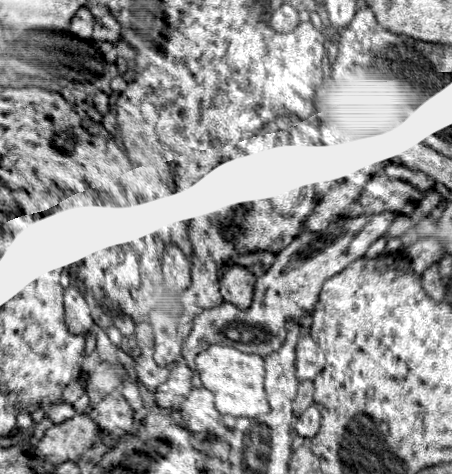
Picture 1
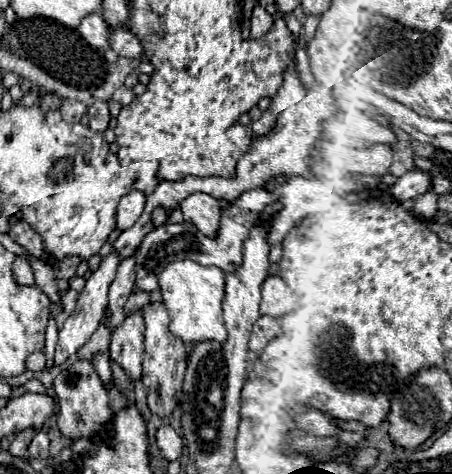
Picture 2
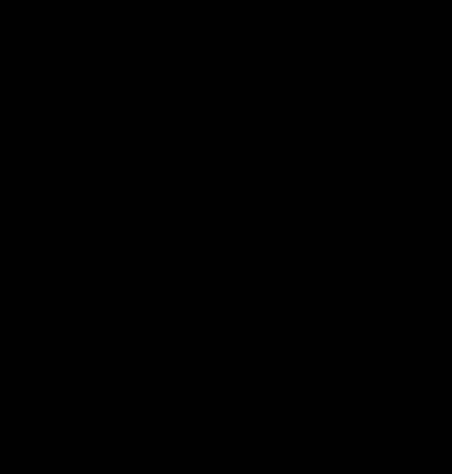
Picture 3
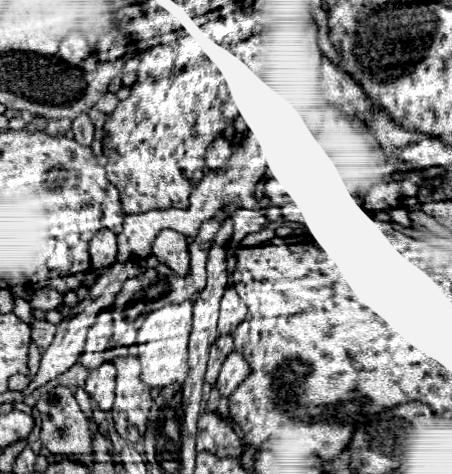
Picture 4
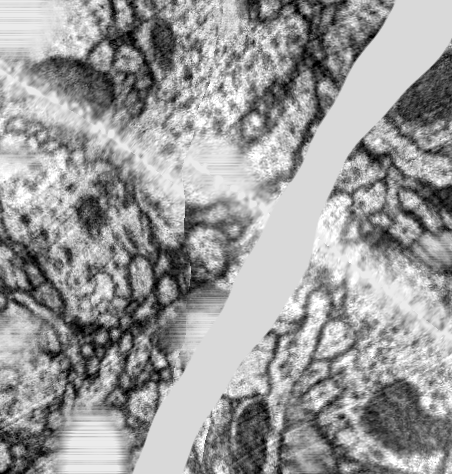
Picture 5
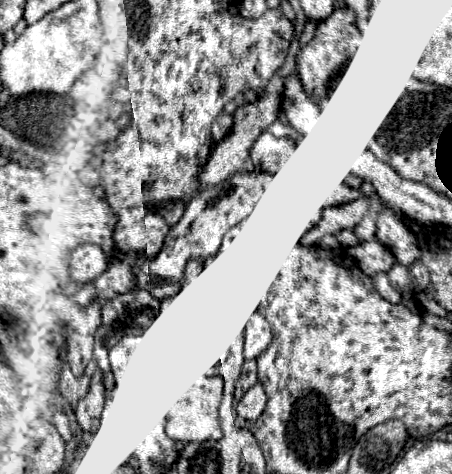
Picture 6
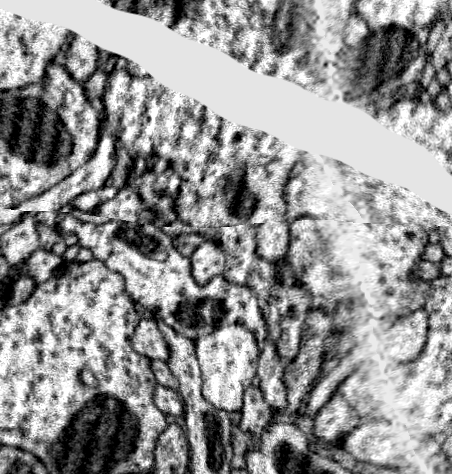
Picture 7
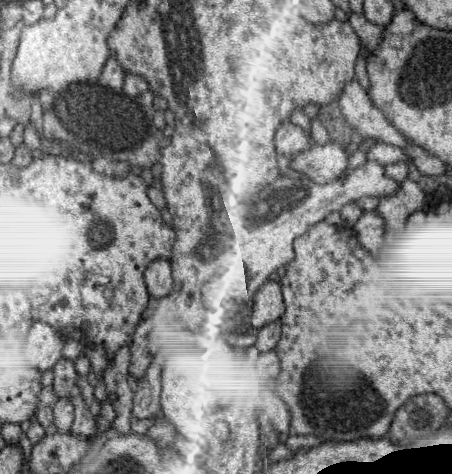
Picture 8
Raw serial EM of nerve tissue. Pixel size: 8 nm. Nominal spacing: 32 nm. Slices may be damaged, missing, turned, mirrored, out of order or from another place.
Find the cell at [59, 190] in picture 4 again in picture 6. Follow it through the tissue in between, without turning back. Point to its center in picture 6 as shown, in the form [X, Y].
[8, 220]

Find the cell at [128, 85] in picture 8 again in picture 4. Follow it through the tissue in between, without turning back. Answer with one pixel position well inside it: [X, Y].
[114, 46]

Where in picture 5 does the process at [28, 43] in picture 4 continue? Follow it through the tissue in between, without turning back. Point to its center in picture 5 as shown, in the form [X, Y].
[69, 26]

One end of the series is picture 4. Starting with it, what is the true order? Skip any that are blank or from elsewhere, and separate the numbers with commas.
4, 2, 5, 6, 1, 7, 8

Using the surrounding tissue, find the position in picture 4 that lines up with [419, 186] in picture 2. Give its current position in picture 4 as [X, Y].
[384, 202]

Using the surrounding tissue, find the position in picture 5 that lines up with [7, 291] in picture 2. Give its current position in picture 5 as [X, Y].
[32, 356]

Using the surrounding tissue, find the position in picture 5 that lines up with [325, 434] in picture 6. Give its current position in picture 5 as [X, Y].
[415, 426]

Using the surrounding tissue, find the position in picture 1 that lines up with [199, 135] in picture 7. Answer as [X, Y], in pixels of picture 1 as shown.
[224, 104]

